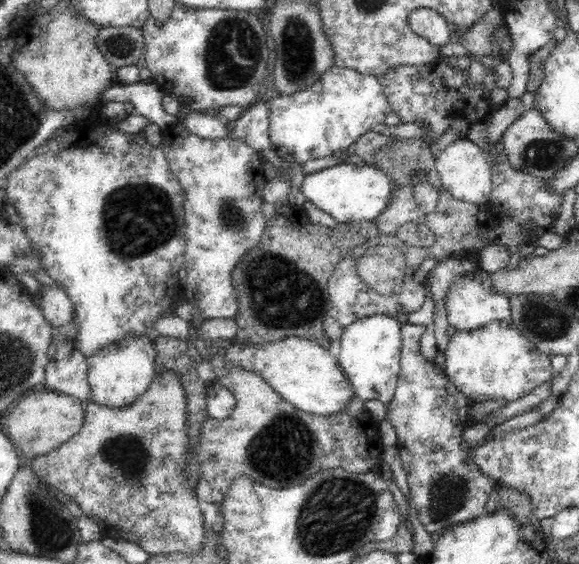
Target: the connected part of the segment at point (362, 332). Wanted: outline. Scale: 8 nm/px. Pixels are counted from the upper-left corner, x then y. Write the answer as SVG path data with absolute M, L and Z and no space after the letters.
M387 314L368 315L349 324L340 339L339 366L350 377L350 383L362 401L380 400L385 405L394 398L401 369L402 324Z

